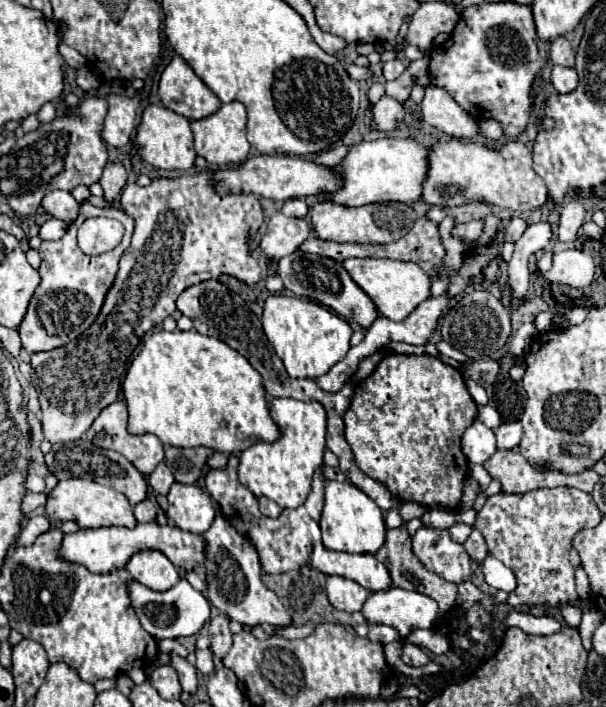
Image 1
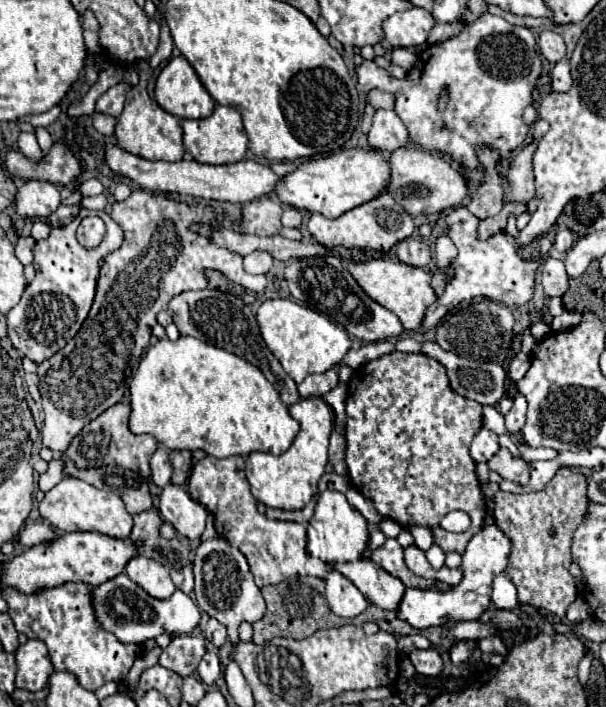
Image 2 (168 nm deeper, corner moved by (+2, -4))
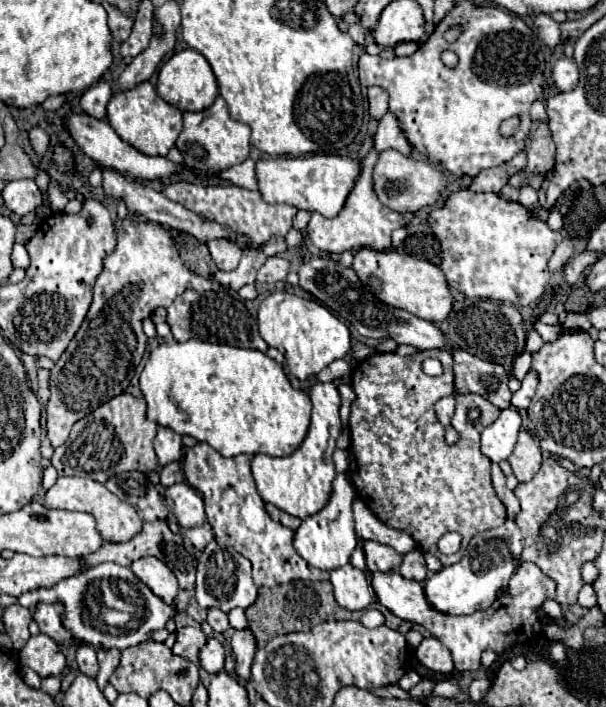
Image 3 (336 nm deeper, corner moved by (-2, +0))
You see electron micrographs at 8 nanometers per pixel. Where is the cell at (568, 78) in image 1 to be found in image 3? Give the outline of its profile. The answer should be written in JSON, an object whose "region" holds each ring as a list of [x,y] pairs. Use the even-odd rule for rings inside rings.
{"region":[[[560,57],[552,69],[552,77],[554,77],[554,83],[558,85],[560,91],[572,91],[578,83],[578,69],[576,69],[576,63],[572,59],[566,59],[566,57]]]}

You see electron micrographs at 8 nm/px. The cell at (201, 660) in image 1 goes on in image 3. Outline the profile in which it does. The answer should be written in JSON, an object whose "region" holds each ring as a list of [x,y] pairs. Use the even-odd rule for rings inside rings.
{"region":[[[208,639],[206,647],[200,651],[200,665],[210,675],[216,675],[224,667],[224,647],[216,639]]]}

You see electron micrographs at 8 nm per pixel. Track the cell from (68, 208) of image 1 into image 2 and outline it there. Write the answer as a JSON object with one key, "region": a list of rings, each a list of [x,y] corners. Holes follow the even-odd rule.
{"region":[[[26,181],[18,187],[12,207],[18,215],[48,217],[60,205],[60,193],[56,185],[48,181]]]}

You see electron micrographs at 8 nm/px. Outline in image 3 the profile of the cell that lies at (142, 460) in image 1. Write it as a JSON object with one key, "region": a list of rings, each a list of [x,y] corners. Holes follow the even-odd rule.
{"region":[[[122,393],[108,403],[100,405],[86,417],[86,427],[82,431],[82,421],[78,421],[72,431],[70,439],[56,447],[52,455],[52,465],[56,467],[58,475],[78,475],[88,477],[98,483],[104,483],[108,477],[122,473],[122,471],[142,471],[150,473],[158,467],[156,453],[152,449],[152,441],[156,437],[158,425],[146,419],[146,403],[144,399],[132,397]]]}

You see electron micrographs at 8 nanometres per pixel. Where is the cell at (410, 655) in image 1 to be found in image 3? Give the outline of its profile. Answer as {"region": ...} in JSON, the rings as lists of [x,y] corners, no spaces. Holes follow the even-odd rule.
{"region":[[[436,637],[424,639],[420,643],[420,647],[416,649],[416,657],[424,667],[428,667],[436,673],[452,673],[454,671],[450,651]]]}

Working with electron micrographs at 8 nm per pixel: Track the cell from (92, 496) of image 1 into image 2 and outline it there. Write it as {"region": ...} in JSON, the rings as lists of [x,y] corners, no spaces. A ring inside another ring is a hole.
{"region":[[[64,479],[52,487],[46,497],[40,501],[40,515],[44,521],[52,523],[64,533],[72,531],[94,531],[116,539],[126,539],[132,531],[132,517],[124,507],[124,501],[118,495],[100,491],[82,479]]]}

